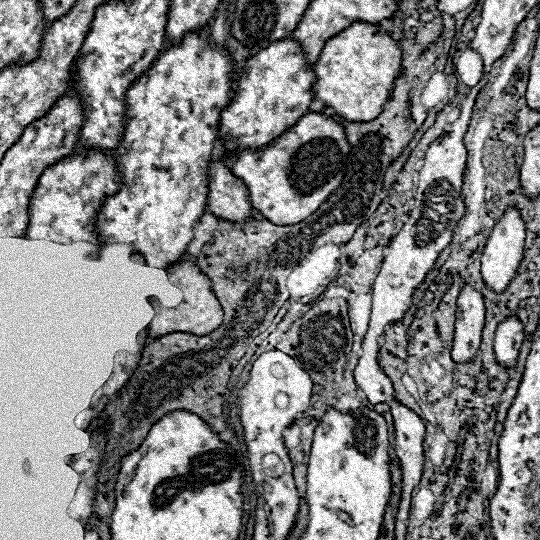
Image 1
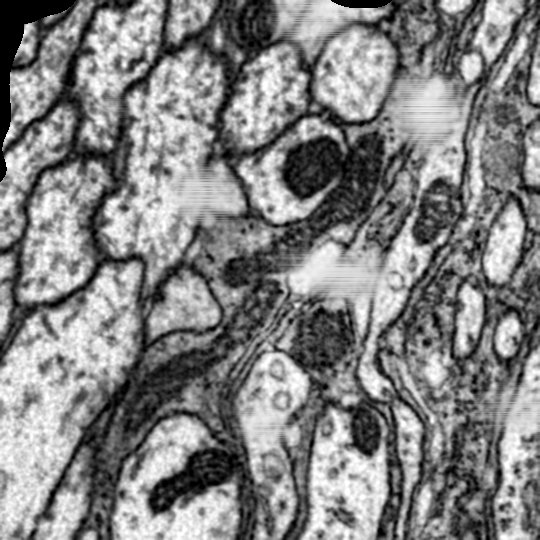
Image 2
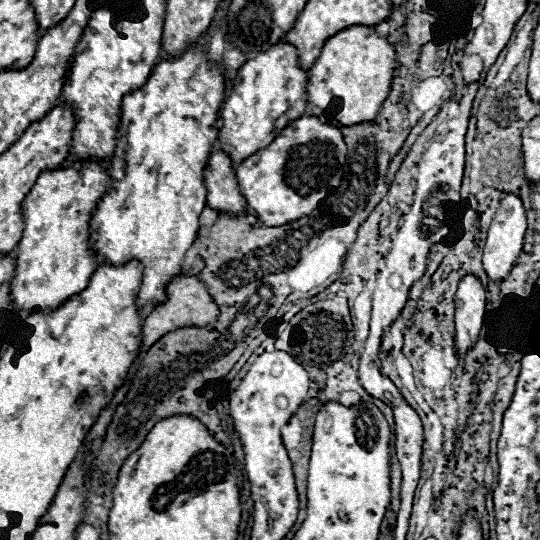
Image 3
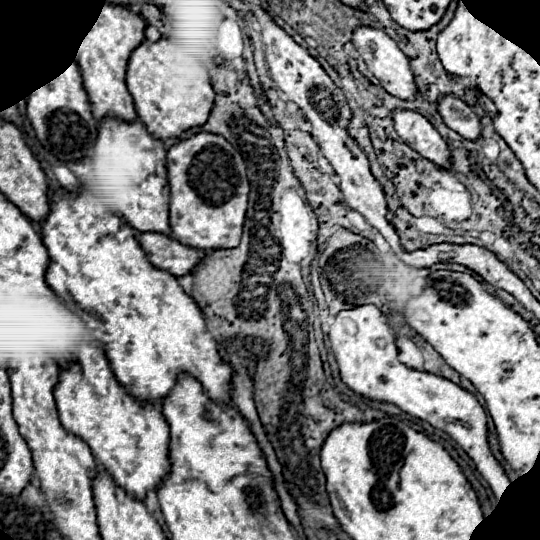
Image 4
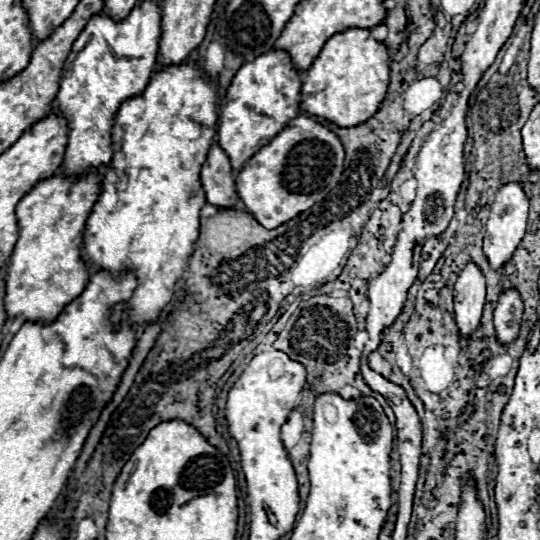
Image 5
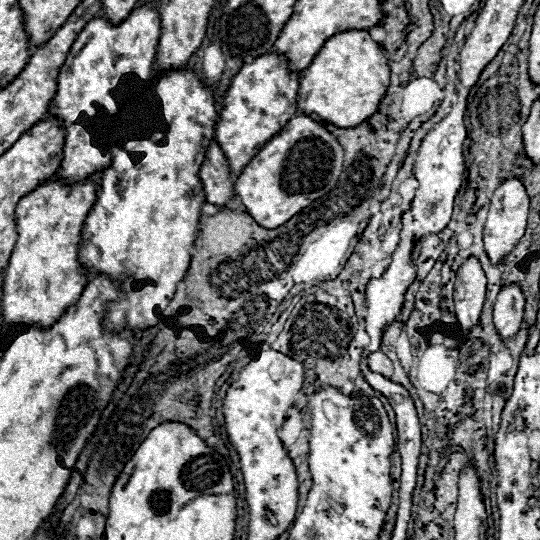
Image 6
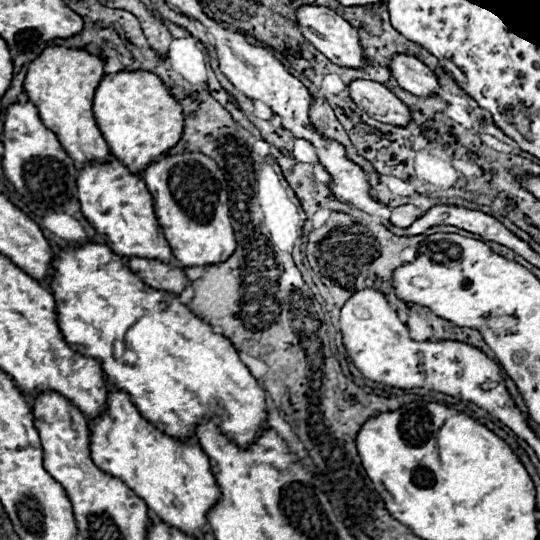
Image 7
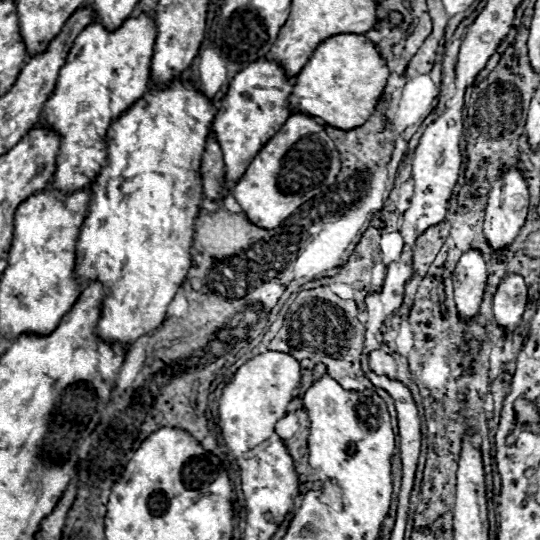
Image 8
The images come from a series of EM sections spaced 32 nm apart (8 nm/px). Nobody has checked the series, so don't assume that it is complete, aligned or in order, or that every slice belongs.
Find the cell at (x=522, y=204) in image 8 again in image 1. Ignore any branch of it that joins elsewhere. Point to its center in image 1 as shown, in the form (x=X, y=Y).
(x=505, y=250)

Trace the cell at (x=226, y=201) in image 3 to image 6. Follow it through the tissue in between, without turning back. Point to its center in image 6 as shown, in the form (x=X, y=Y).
(x=215, y=174)

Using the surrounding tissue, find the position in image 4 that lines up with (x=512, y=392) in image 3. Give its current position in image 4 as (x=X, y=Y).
(x=516, y=157)

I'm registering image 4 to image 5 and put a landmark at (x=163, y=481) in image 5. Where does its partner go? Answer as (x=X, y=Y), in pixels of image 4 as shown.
(x=368, y=485)

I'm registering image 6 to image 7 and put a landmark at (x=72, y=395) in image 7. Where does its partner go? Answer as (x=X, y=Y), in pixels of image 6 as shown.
(x=67, y=154)

